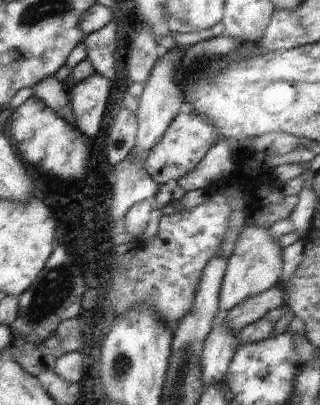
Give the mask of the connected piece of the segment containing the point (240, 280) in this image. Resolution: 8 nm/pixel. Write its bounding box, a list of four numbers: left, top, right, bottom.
[219,224,283,312]

